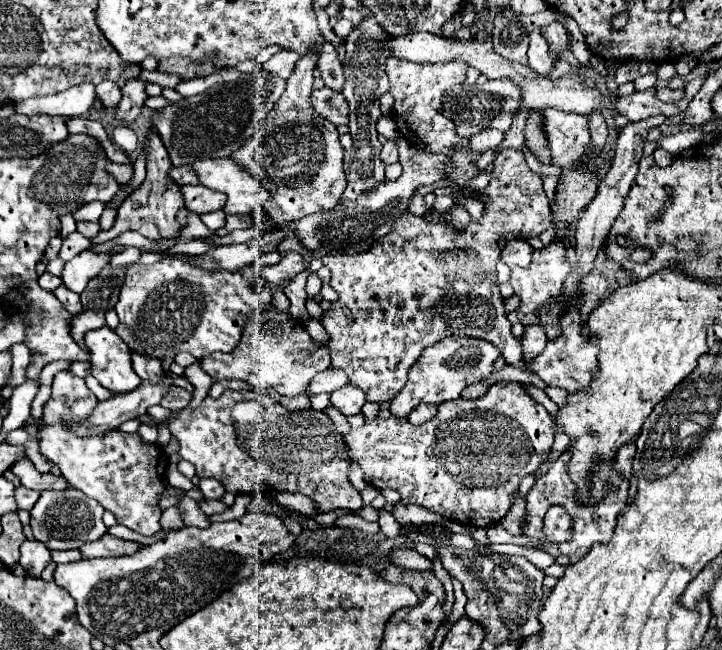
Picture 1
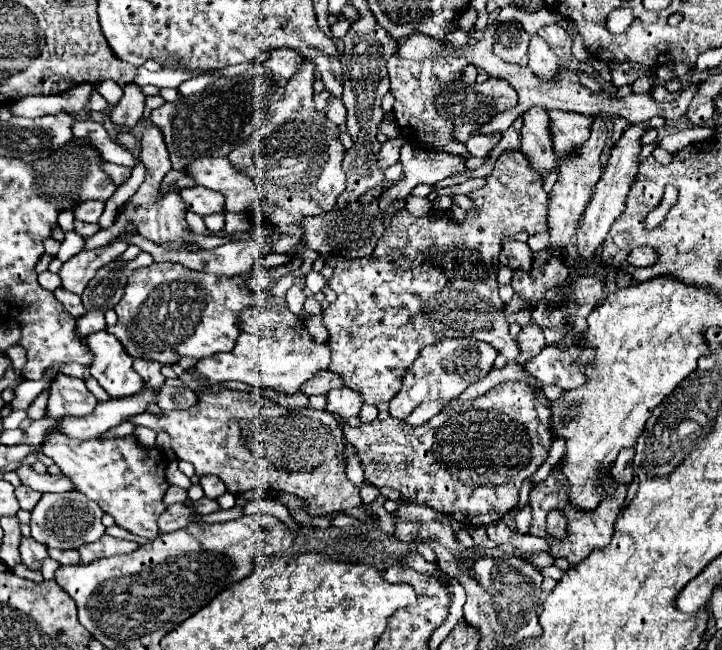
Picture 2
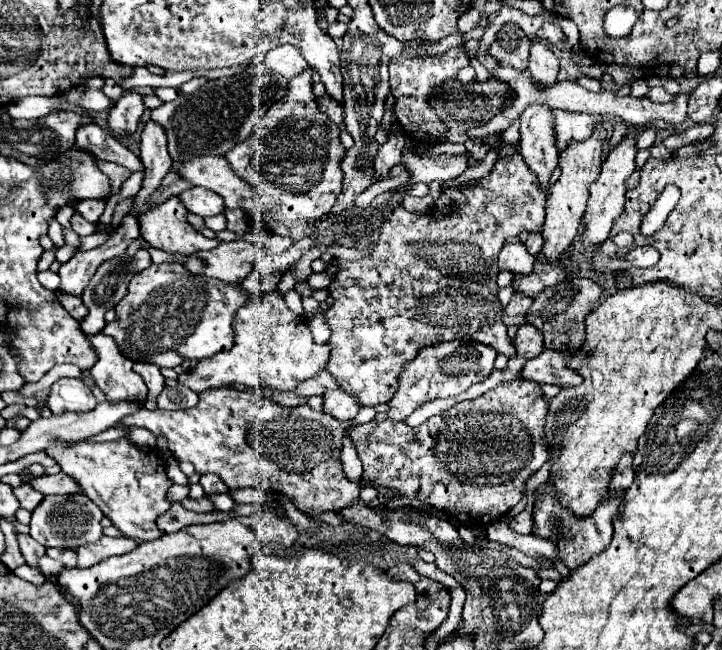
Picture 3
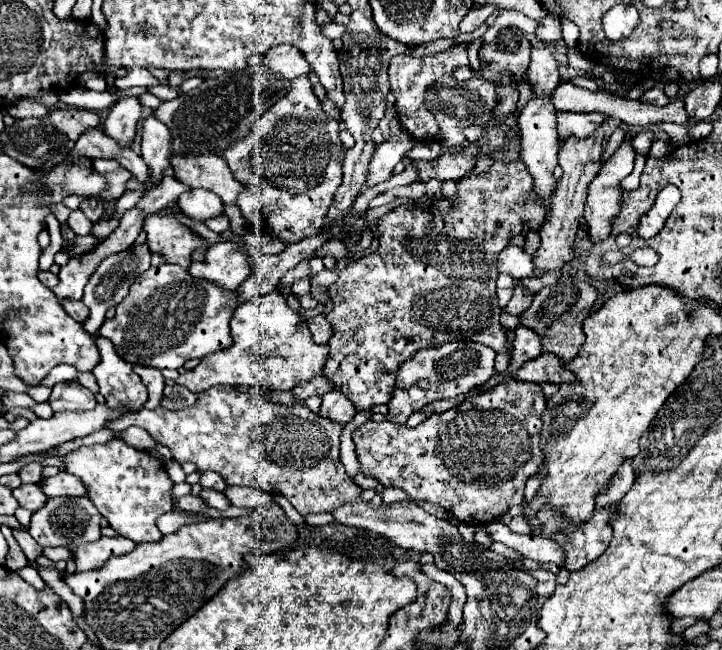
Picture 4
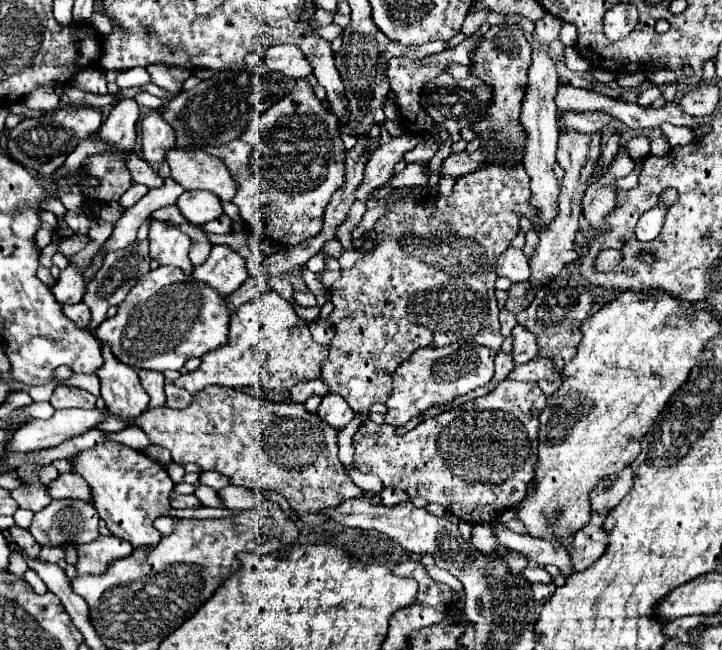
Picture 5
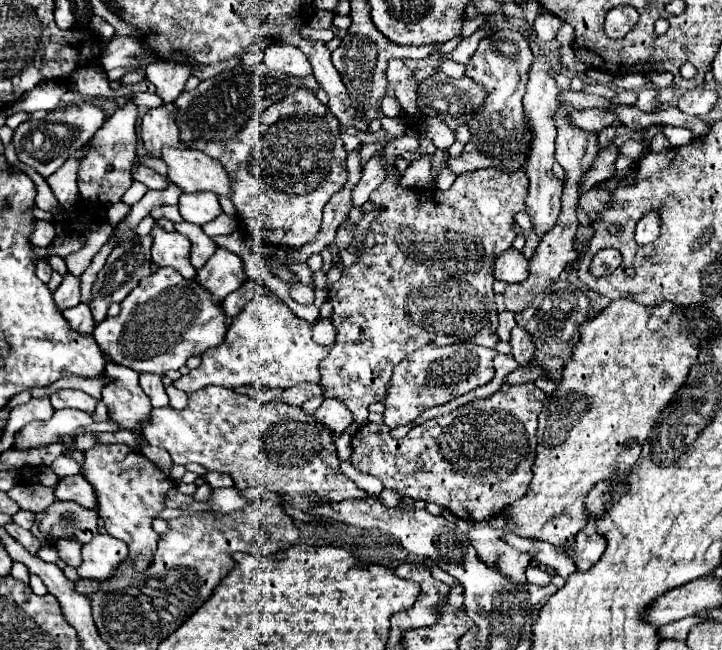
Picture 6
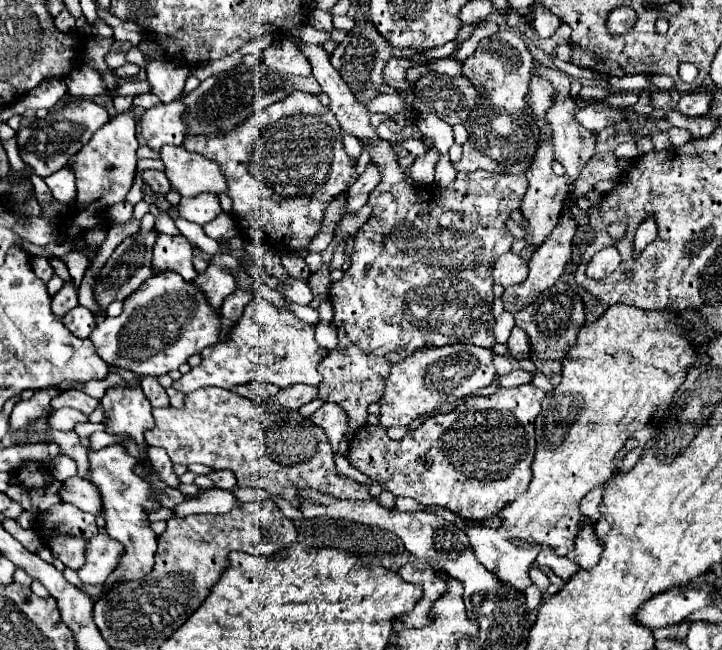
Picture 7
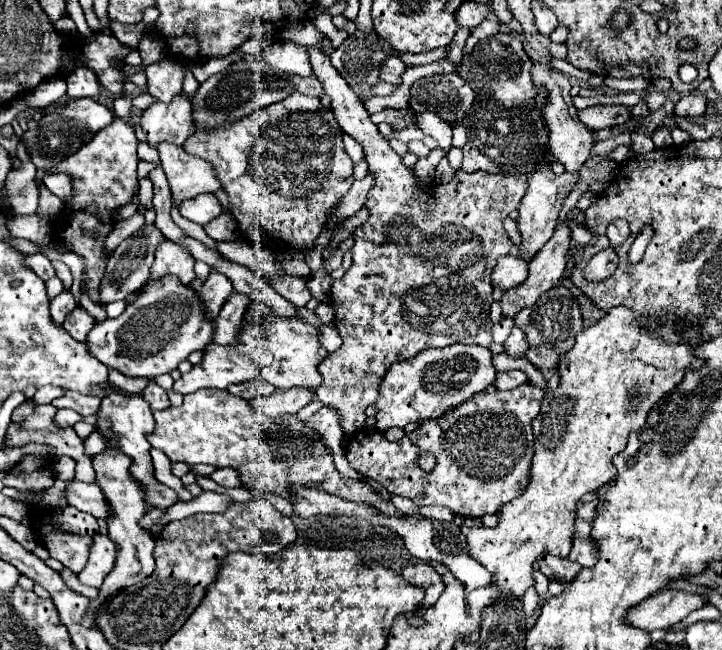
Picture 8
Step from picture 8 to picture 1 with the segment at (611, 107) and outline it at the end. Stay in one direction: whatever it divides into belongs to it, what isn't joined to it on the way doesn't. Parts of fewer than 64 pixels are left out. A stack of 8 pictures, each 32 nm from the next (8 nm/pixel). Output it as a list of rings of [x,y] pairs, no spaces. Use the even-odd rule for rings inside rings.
[[[544,110],[546,114],[546,136],[552,150],[554,166],[566,168],[582,164],[588,154],[590,131],[586,115],[568,114],[560,110]]]

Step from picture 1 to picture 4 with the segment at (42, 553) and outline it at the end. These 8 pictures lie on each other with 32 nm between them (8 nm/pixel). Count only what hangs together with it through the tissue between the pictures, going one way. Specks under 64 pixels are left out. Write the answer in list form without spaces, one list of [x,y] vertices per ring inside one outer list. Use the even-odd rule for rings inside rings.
[[[12,530],[12,534],[28,560],[36,560],[42,554],[42,546],[36,544],[36,540],[26,530]]]

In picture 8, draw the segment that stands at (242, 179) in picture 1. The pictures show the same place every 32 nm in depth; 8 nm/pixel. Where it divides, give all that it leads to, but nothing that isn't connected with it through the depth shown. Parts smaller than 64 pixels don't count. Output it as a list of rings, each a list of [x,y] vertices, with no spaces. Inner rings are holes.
[[[160,142],[160,144],[156,146],[156,150],[158,150],[158,156],[160,156],[160,166],[162,166],[164,174],[166,174],[168,184],[170,184],[172,199],[170,213],[173,221],[178,227],[182,228],[186,234],[192,234],[192,238],[196,238],[196,240],[204,242],[208,248],[216,250],[216,244],[212,246],[212,244],[210,244],[212,240],[204,236],[204,228],[198,226],[198,224],[190,224],[190,221],[182,217],[179,213],[179,206],[182,200],[194,198],[194,196],[198,196],[198,194],[214,193],[216,190],[220,190],[220,182],[216,180],[216,174],[212,172],[212,166],[210,166],[206,160],[200,160],[198,156],[188,156],[182,148],[178,148],[178,146],[174,146],[174,144],[168,144],[168,142]]]

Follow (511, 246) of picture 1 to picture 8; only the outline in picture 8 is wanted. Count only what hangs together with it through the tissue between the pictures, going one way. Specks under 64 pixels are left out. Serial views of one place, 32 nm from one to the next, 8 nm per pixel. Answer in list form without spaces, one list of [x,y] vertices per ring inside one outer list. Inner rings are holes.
[[[500,256],[492,272],[492,286],[506,292],[522,284],[526,276],[528,276],[528,264],[524,264],[524,260],[520,260],[518,256]]]

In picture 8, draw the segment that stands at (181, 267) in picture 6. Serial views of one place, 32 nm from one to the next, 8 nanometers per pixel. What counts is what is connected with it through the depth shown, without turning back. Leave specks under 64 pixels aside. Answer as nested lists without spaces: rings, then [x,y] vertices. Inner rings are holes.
[[[164,240],[164,244],[160,244],[160,248],[156,250],[156,260],[144,284],[148,284],[150,280],[160,280],[168,274],[176,274],[182,284],[190,284],[194,280],[194,258],[186,248],[178,246],[172,240]]]

